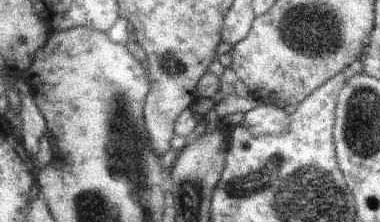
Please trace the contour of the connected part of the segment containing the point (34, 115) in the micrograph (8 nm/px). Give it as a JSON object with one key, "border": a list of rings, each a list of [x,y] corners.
{"border":[[[31,93],[26,95],[26,100],[22,103],[21,117],[23,119],[23,141],[28,148],[30,155],[34,158],[40,153],[40,143],[42,137],[49,135],[49,122],[46,119],[37,98]]]}

